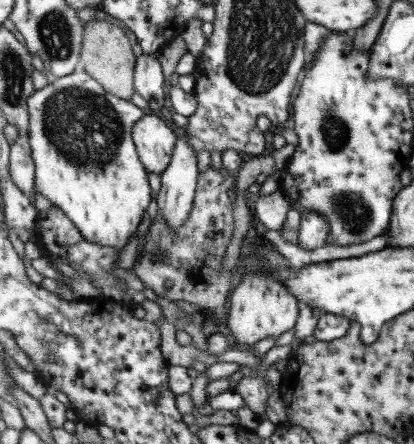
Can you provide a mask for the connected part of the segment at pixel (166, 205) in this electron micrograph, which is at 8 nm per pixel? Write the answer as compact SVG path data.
M180 133L170 166L160 174L162 188L156 200L159 212L164 214L174 231L188 221L194 209L199 174L196 149Z

